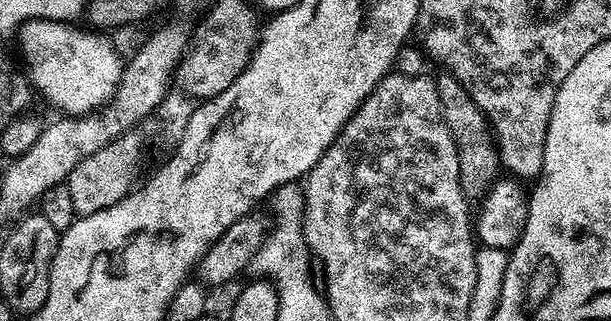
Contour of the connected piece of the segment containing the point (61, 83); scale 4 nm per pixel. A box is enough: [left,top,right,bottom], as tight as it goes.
[17,20,123,116]

